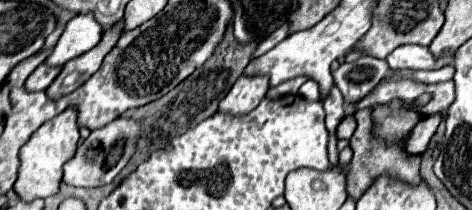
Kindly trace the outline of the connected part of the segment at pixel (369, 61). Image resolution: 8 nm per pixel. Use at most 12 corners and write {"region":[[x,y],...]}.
{"region":[[363,56],[333,70],[345,102],[359,102],[387,72],[385,60]]}

